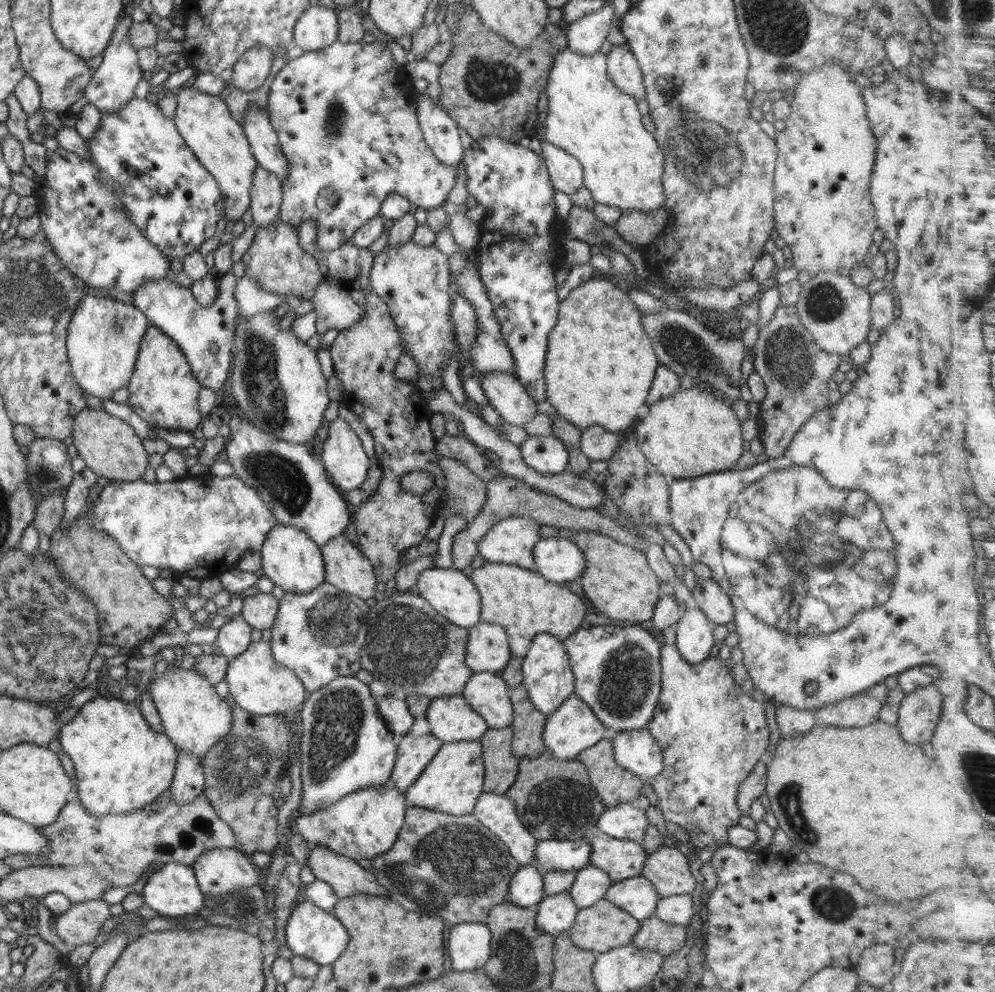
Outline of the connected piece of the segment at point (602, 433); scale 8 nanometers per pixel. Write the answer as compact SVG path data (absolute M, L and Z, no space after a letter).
M589 426L581 431L581 451L591 460L606 460L619 447L621 435L605 428Z

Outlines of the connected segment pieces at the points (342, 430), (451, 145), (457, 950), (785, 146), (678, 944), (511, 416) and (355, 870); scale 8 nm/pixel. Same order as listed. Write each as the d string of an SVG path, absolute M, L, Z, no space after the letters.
M336 417L326 423L322 435L321 461L327 477L342 492L359 489L368 476L370 460L356 433Z
M418 94L416 100L418 123L426 146L439 158L442 166L456 169L464 154L459 126L427 94Z
M482 923L454 925L448 936L450 960L456 971L474 971L484 967L491 955L491 932Z
M828 61L822 66L811 68L800 80L796 83L794 90L794 102L790 104L791 114L785 121L786 128L782 132L777 132L776 138L773 140L777 145L777 161L775 167L774 187L774 220L776 232L780 235L779 241L782 245L787 245L792 251L793 266L799 271L808 272L810 275L815 275L824 272L840 273L844 276L849 276L850 271L860 264L863 264L864 256L869 253L870 246L873 243L873 232L877 229L877 220L875 210L872 204L871 194L869 191L876 158L876 147L878 142L870 130L870 122L866 116L866 107L864 107L863 94L860 87L854 82L854 76L851 75L840 63L836 61Z
M655 914L641 921L638 932L631 944L641 949L653 950L662 956L668 956L684 946L686 927L673 925L660 920Z
M484 371L479 377L490 406L510 424L522 427L539 412L537 402L512 373Z
M312 847L307 861L312 874L318 880L327 882L340 899L358 893L388 898L391 895L389 890L376 880L373 872L364 870L355 859L332 852L326 847Z

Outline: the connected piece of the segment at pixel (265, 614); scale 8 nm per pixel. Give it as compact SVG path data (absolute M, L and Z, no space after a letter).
M263 594L250 596L243 600L241 616L252 628L259 631L272 629L279 608L279 594Z

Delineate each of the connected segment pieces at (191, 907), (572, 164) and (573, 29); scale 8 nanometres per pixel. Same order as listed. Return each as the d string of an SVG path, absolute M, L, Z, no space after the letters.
M170 862L149 874L141 893L145 903L161 916L197 914L207 903L190 865Z
M542 141L541 145L541 157L553 187L572 196L583 186L583 168L580 161L550 142Z
M606 4L601 9L588 13L577 21L571 22L566 30L568 47L574 52L591 55L600 51L608 36L613 21L614 10Z

